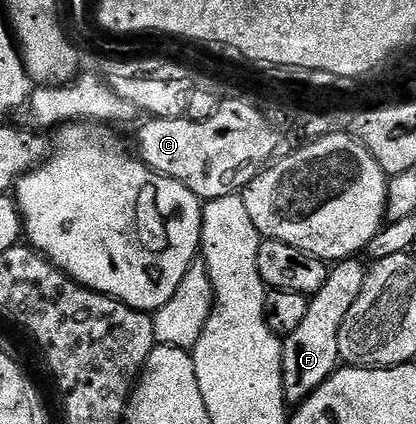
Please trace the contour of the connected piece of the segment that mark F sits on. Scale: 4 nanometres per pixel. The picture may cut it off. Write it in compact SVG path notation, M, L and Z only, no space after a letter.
M348 259L338 262L328 272L327 282L316 292L310 294L309 311L305 311L305 319L283 343L283 392L291 403L302 403L311 393L331 378L340 368L339 332L345 315L349 315L349 307L357 303L357 295L361 295L361 287L367 278L368 266L359 259Z

